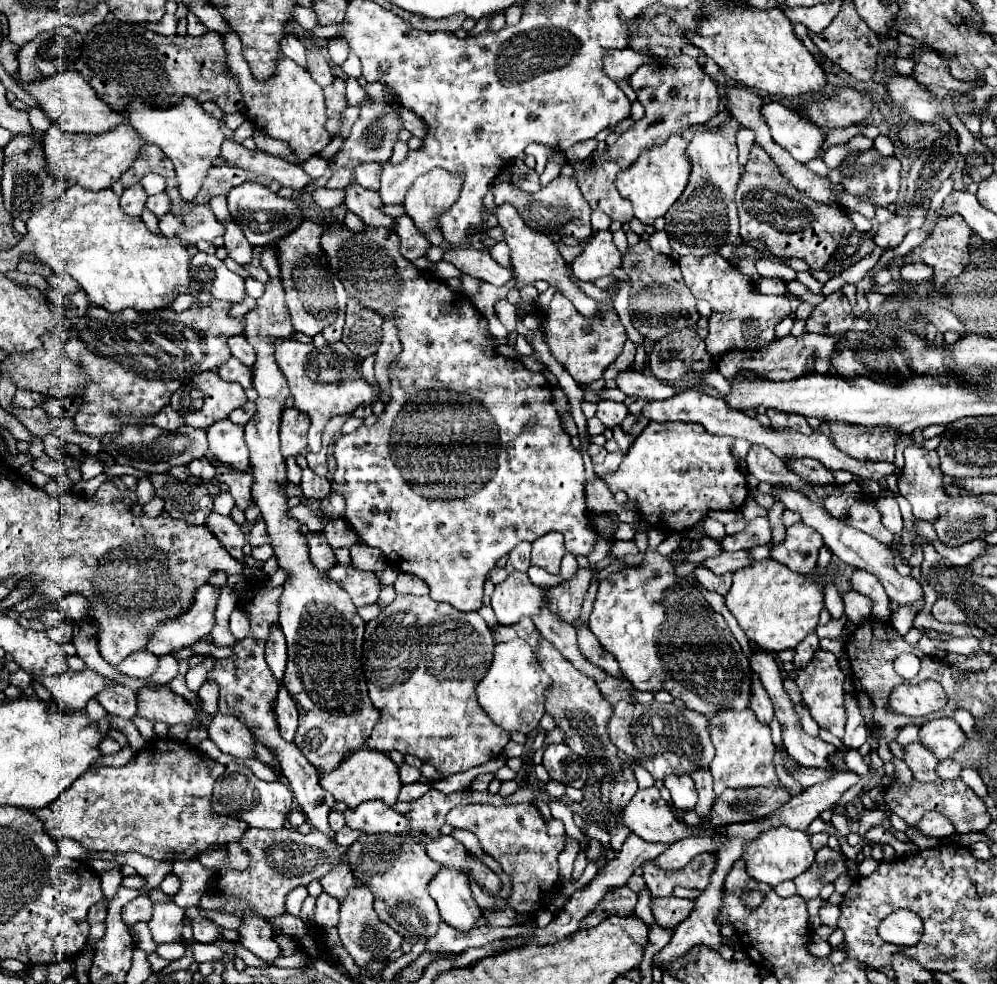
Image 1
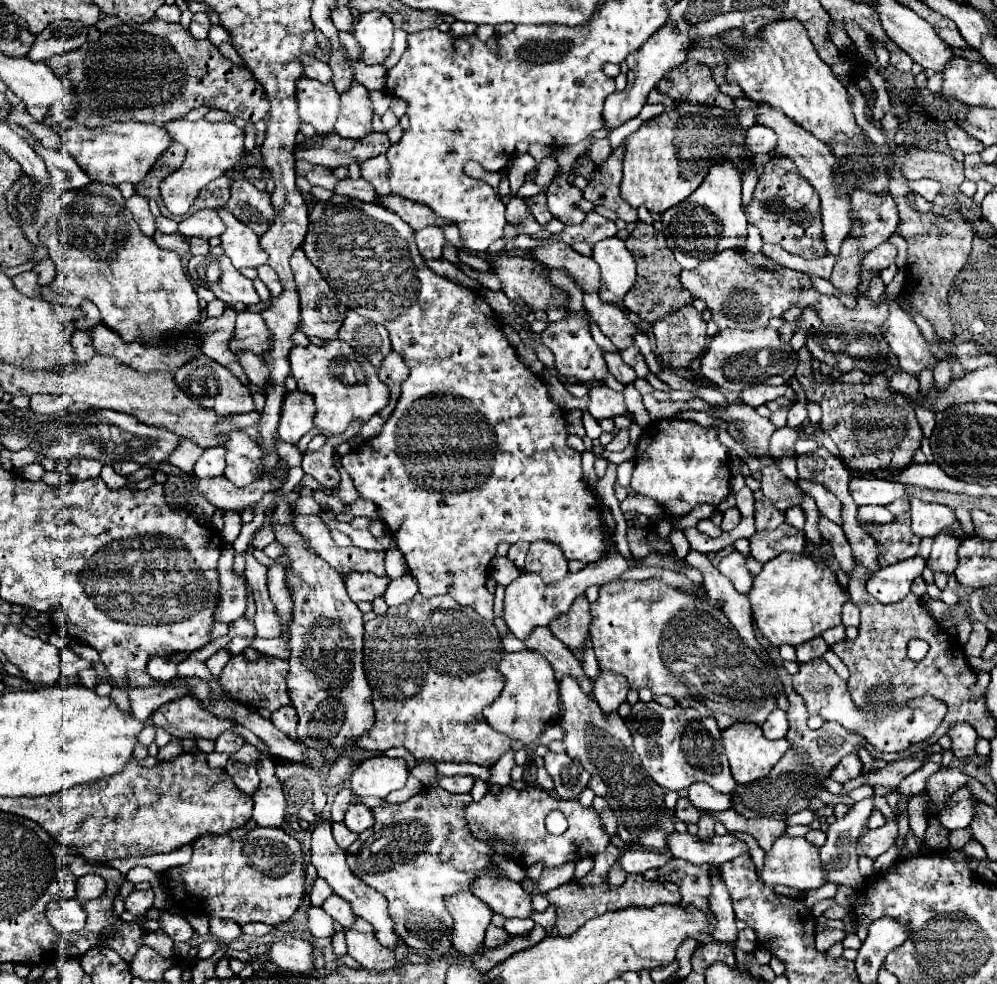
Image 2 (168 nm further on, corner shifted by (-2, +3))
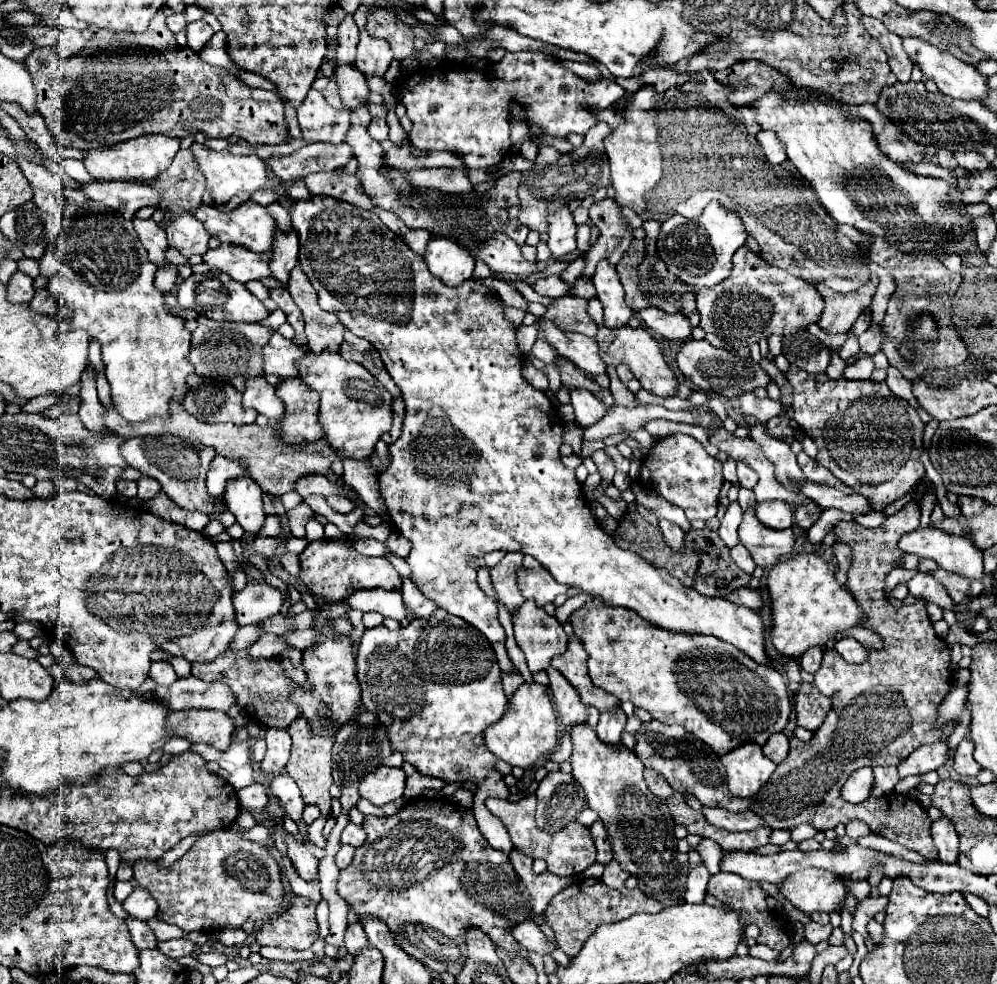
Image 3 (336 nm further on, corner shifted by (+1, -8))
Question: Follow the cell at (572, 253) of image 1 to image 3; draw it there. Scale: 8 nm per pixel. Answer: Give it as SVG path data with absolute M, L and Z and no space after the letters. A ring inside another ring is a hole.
M577 279L575 286L569 290L569 295L579 296L589 300L595 297L596 291L591 280Z

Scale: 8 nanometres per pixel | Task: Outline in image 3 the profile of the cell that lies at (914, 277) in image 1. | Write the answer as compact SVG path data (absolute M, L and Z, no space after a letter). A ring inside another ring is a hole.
M745 246L733 256L733 274L715 288L695 290L697 310L701 312L701 328L711 332L735 348L747 348L759 338L771 334L795 336L805 332L809 324L819 322L825 308L823 296L813 284L793 276L787 270L761 262L759 256Z

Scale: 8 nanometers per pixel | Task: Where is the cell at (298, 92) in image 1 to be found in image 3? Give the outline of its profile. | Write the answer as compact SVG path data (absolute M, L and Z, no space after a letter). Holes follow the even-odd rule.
M309 90L297 120L305 142L343 142L349 132L349 110L329 106L317 90Z

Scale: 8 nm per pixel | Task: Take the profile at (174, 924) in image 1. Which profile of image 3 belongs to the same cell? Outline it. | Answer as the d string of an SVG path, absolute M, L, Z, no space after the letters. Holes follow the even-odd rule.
M179 938L179 940L165 940L165 942L159 942L157 944L159 950L163 954L167 954L169 958L183 958L183 956L189 956L195 948L195 944L191 940L185 940L185 938Z

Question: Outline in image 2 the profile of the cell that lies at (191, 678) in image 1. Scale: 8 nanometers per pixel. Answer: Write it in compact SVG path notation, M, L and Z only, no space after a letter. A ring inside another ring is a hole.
M234 637L228 644L230 653L232 653L232 655L238 655L238 653L242 653L244 649L252 647L252 639L254 639L254 637Z

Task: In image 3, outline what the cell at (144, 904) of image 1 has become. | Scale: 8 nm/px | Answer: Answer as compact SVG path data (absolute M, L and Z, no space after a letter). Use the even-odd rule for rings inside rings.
M135 888L133 894L123 902L125 912L137 920L149 920L157 916L157 902L145 888Z

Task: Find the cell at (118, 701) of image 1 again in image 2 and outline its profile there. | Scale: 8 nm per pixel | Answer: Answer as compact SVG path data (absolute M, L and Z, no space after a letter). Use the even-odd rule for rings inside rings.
M138 687L128 693L132 713L138 721L146 721L158 707L170 699L178 699L180 691L176 687Z

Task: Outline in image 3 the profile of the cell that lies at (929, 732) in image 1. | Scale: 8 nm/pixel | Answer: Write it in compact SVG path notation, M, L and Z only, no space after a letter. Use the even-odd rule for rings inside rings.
M967 738L957 746L957 750L955 750L955 754L953 754L953 768L955 768L957 774L977 776L977 772L981 770L981 766L975 762L973 750L975 750L975 746L973 746L973 742L967 740Z

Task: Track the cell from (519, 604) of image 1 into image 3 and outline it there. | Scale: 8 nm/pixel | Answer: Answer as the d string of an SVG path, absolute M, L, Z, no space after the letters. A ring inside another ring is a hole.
M525 600L513 610L513 630L531 672L545 670L551 658L561 654L567 646L567 634L561 622L533 600Z

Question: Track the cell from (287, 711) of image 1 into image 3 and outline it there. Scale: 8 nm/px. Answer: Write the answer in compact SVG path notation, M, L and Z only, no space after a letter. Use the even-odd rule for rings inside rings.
M267 728L265 740L267 740L267 754L261 762L261 768L265 774L279 774L289 760L291 736L287 728Z

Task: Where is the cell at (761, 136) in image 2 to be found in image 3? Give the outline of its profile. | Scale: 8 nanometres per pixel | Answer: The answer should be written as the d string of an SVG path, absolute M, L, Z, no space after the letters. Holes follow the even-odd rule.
M761 130L761 132L757 134L757 140L759 140L759 144L763 146L765 156L767 156L767 160L769 160L771 164L782 164L788 159L785 146L778 140L773 132Z

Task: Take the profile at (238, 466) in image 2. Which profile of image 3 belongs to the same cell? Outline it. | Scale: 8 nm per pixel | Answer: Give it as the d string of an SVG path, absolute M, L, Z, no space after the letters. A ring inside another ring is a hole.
M251 476L231 478L225 486L225 504L229 512L237 518L239 526L247 534L255 534L261 530L265 520L265 510L261 502L261 488Z

